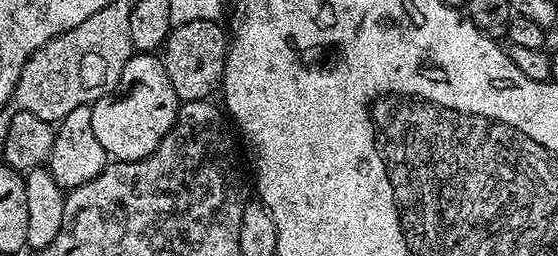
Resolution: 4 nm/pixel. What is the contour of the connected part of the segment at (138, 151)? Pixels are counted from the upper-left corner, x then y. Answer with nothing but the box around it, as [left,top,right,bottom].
[92,52,179,162]

